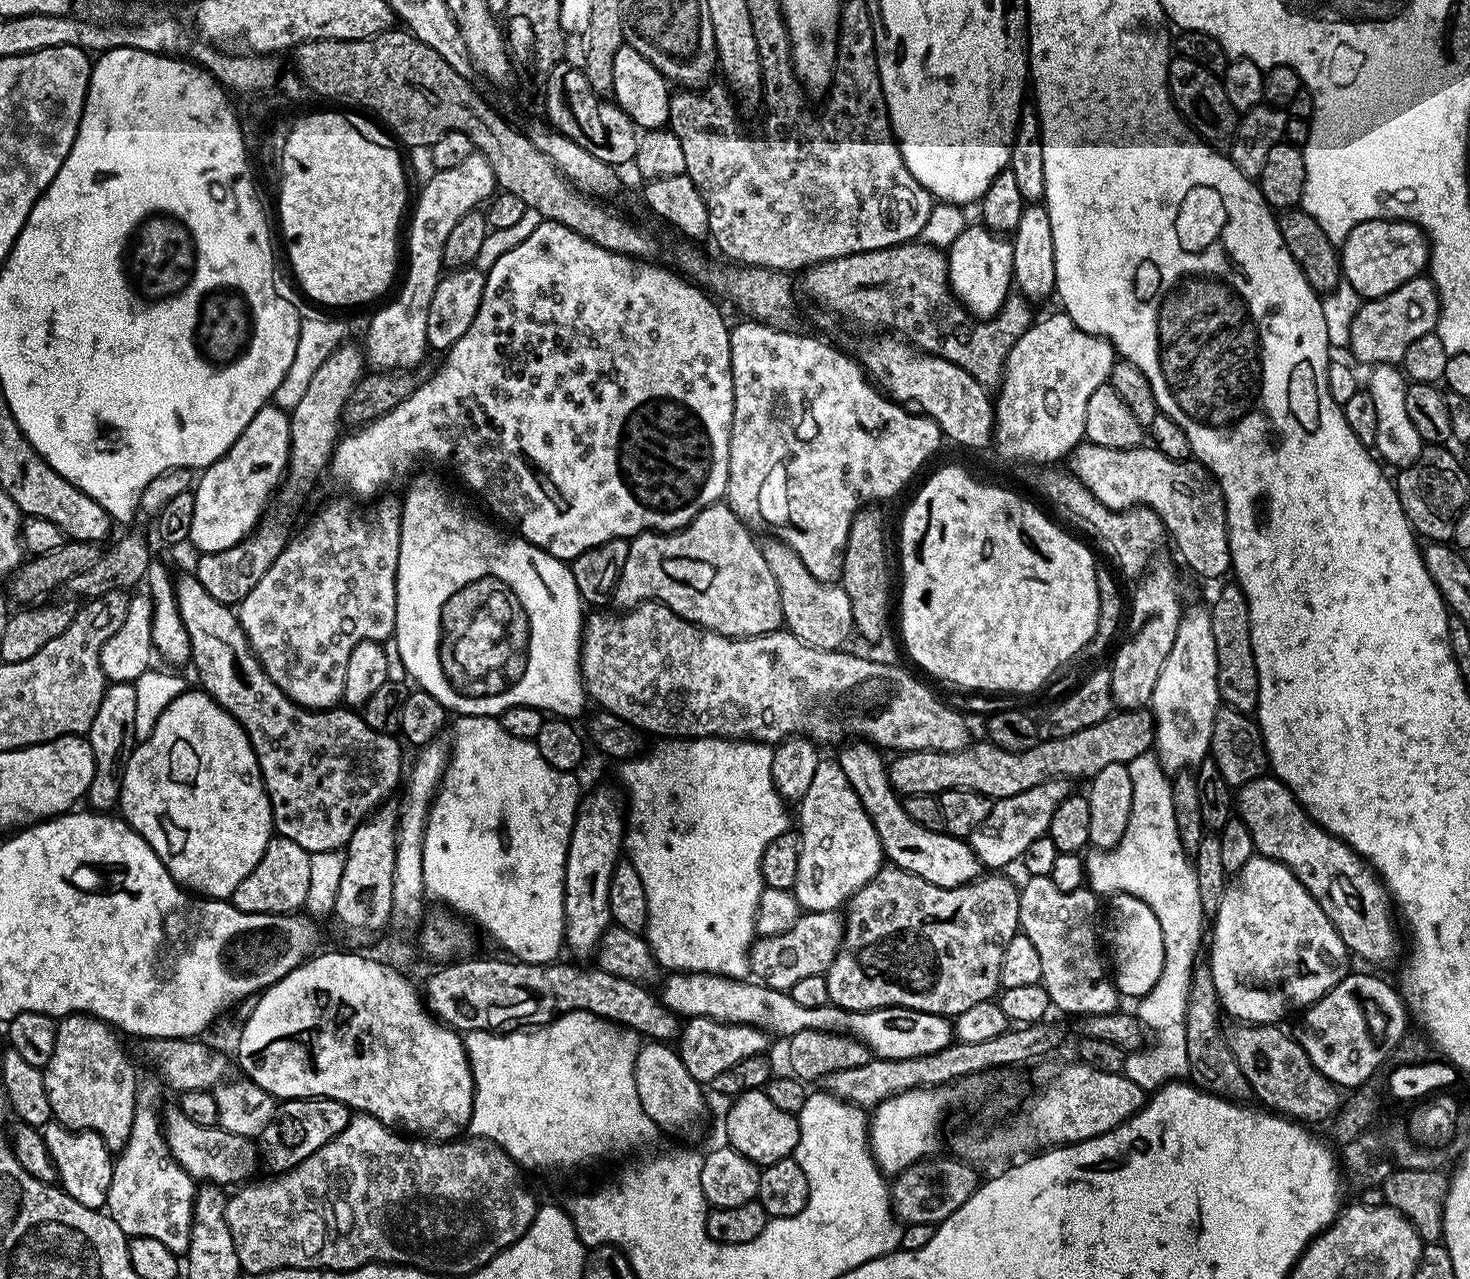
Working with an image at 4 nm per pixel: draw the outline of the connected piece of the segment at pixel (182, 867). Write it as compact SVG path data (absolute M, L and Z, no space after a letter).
M186 690L178 698L174 698L174 702L170 702L170 706L166 706L166 710L162 710L162 718L158 718L150 738L139 741L133 747L132 755L128 758L128 765L124 767L124 781L118 808L119 811L124 811L121 813L128 825L151 846L154 854L158 854L158 858L164 863L166 870L174 877L177 884L204 898L228 900L234 894L238 882L242 882L242 878L246 878L246 874L250 874L250 870L254 870L254 866L258 866L268 841L274 835L272 807L268 801L268 791L264 789L264 780L260 776L256 755L250 746L250 738L244 733L240 723L225 708L218 706L215 698L203 690L195 691Z

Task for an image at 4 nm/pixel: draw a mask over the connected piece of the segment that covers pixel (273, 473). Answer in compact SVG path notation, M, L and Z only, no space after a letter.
M265 406L250 418L246 430L230 446L230 450L218 458L210 467L199 473L194 484L196 497L194 498L194 522L190 522L190 534L187 543L197 548L197 553L217 552L230 550L238 542L242 542L252 533L253 528L260 523L265 515L264 507L272 496L272 491L281 487L282 481L288 470L288 451L290 442L290 426L288 425L289 413L285 409L275 406Z

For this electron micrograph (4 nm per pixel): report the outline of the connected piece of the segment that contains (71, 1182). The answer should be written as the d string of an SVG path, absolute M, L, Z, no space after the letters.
M55 1122L44 1125L42 1135L46 1150L56 1167L59 1187L87 1208L103 1209L108 1203L108 1191L112 1181L113 1153L96 1132L75 1132Z

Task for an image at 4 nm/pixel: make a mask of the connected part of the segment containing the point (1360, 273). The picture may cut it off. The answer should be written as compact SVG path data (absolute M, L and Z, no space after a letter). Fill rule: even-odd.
M1367 220L1346 234L1338 251L1343 283L1349 284L1364 300L1373 300L1398 290L1398 286L1427 269L1430 241L1409 220Z

